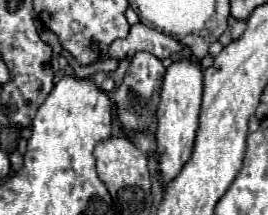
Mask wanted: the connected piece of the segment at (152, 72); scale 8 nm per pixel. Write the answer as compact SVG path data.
M138 51L136 55L132 55L126 77L114 93L116 113L118 113L124 127L138 129L142 133L154 133L156 131L156 109L158 109L158 101L160 101L160 87L162 87L164 73L166 73L166 67L152 53Z

